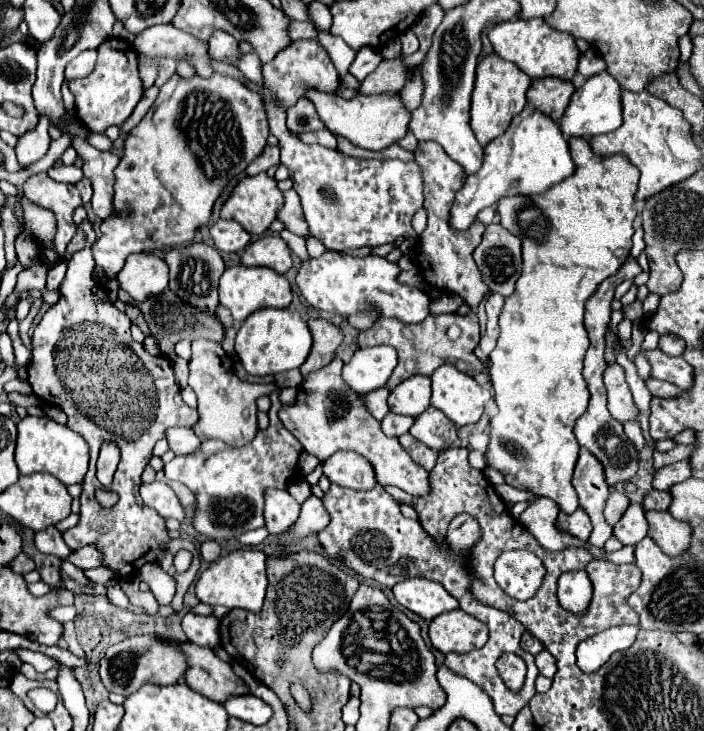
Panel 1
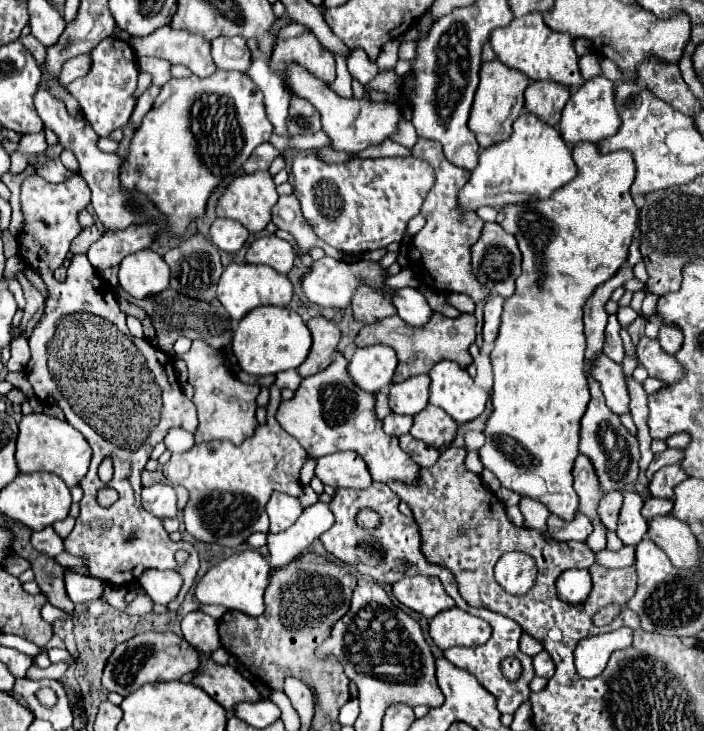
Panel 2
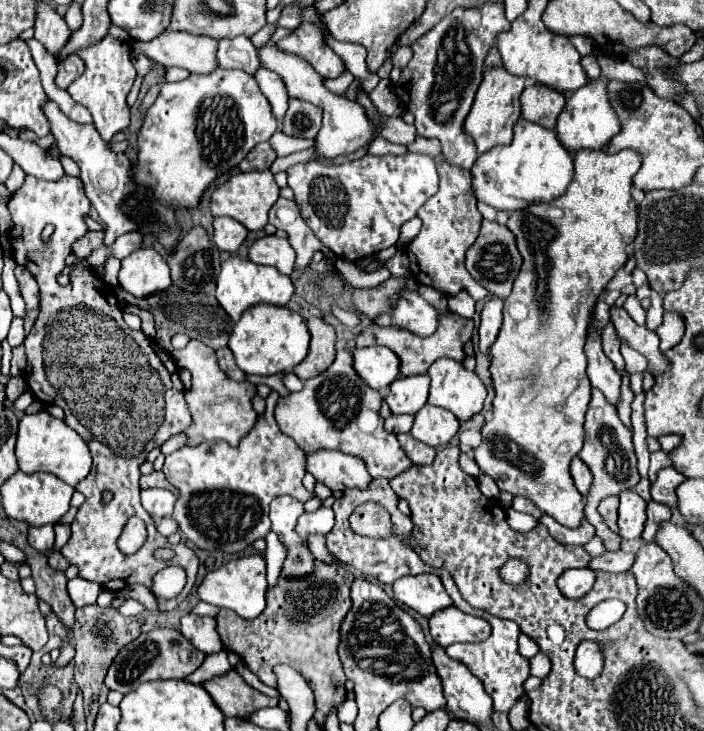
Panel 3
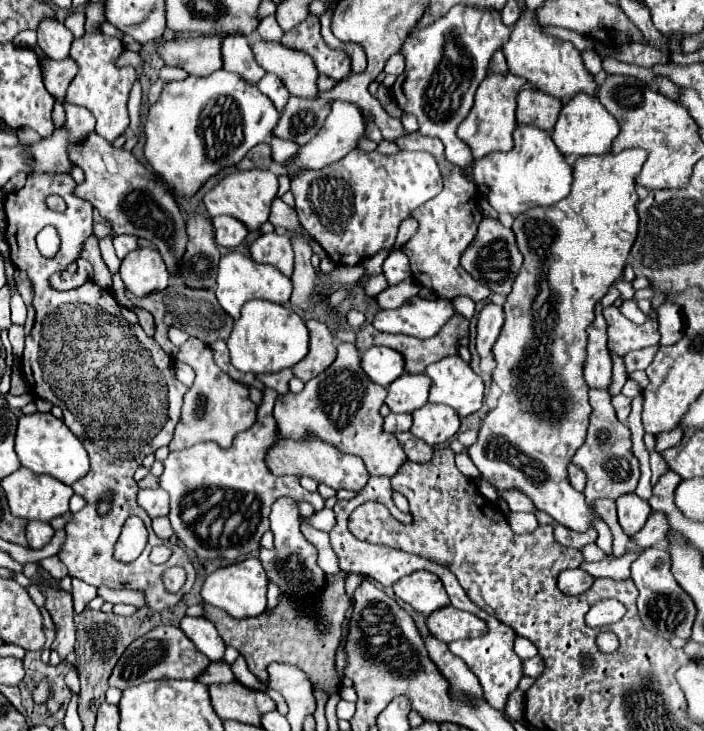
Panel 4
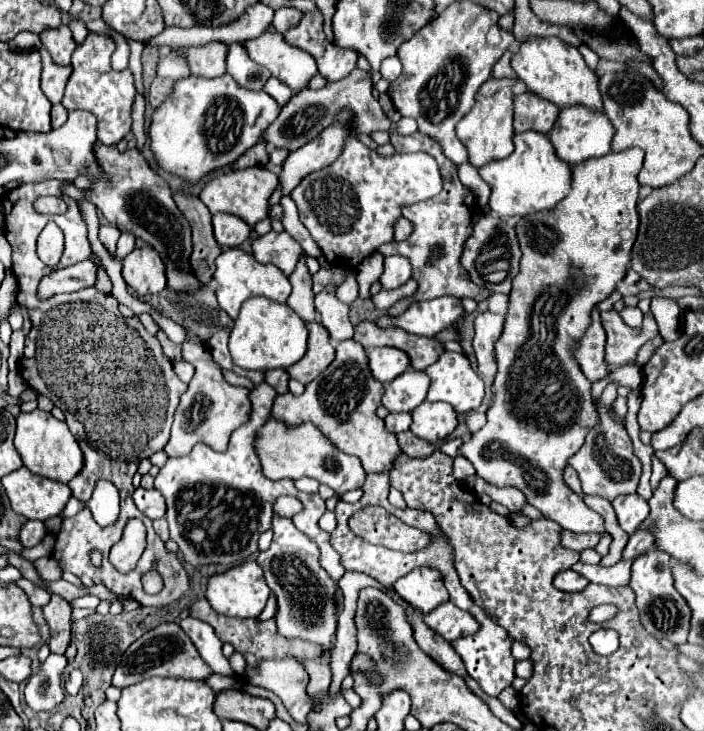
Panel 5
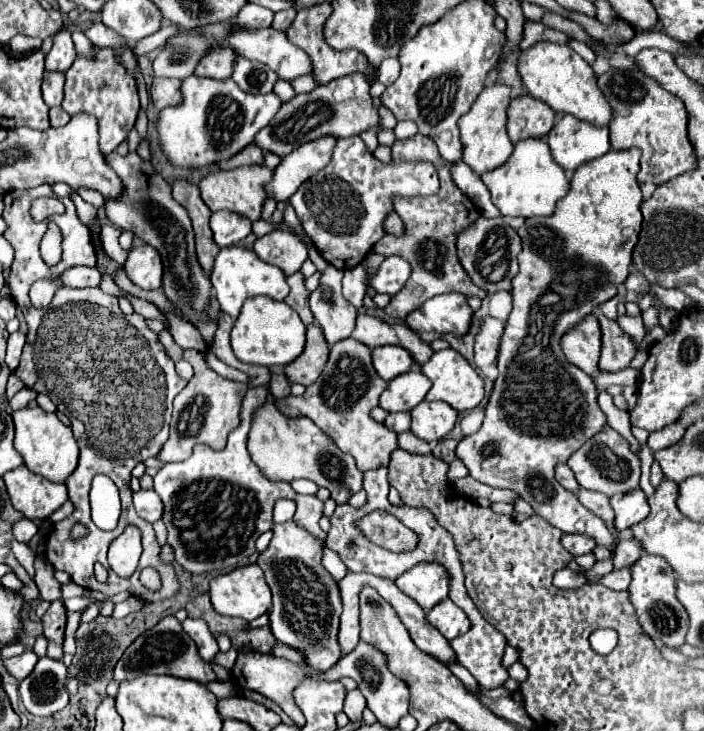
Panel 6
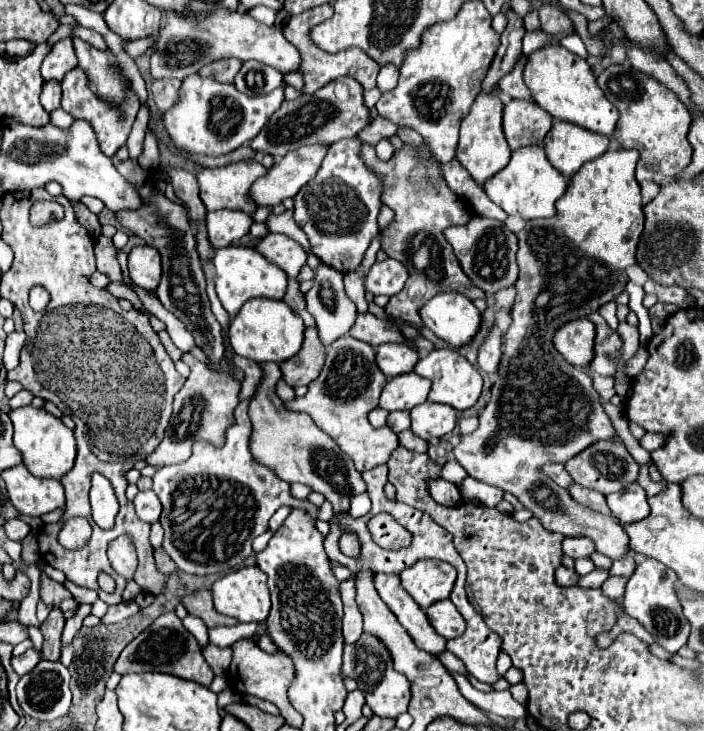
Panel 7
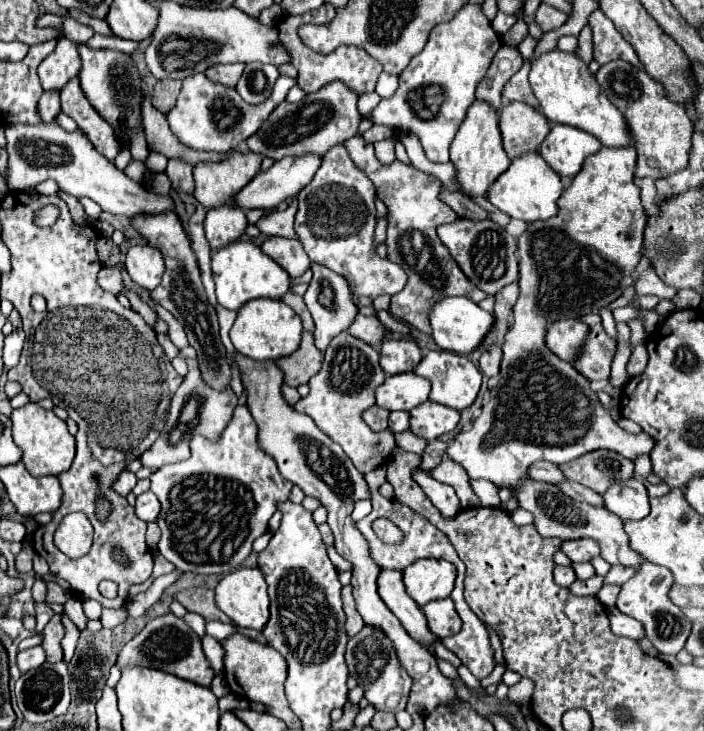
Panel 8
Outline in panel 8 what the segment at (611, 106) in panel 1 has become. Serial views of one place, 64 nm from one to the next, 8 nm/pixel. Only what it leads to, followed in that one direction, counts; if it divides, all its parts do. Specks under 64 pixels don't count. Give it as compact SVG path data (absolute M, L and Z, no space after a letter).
M556 124L540 146L542 158L562 178L572 178L580 172L586 156L598 152L602 142L574 126Z

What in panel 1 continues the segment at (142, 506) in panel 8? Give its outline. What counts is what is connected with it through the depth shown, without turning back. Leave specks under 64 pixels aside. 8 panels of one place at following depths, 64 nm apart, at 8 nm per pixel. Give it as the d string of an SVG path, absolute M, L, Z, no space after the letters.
M150 482L140 486L140 496L146 506L154 508L162 518L176 518L178 522L186 520L186 510L180 504L178 496L166 482Z

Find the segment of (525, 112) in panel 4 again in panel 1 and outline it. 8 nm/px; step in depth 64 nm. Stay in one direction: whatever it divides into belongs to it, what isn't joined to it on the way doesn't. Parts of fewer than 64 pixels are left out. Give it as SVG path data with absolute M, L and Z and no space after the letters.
M542 78L534 80L528 90L528 100L540 110L546 112L554 122L560 122L564 116L564 110L568 106L570 96L574 94L574 84L570 80L554 80L554 78Z

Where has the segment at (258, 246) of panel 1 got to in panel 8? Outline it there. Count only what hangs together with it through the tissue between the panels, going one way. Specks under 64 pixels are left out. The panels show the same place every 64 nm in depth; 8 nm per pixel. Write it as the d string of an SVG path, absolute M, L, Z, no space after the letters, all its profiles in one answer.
M270 236L262 246L262 252L268 254L276 264L280 264L290 278L302 276L310 268L310 258L306 256L298 240L288 240L280 236Z

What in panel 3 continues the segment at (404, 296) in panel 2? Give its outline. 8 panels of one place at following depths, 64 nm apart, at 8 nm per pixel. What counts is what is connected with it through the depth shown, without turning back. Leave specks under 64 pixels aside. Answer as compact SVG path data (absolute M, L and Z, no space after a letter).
M402 290L398 304L374 323L379 326L400 326L418 336L430 336L438 326L438 312L416 292Z

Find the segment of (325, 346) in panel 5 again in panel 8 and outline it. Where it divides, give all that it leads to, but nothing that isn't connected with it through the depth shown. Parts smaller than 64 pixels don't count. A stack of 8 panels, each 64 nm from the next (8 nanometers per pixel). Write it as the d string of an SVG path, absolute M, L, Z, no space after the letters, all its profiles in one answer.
M304 330L300 348L294 352L294 356L276 360L276 364L284 372L284 382L288 386L296 388L300 384L306 384L322 368L322 350L316 348L314 334Z

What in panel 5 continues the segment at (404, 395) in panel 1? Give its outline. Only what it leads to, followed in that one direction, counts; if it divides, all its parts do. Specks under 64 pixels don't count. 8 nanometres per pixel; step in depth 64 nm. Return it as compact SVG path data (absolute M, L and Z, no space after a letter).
M406 370L402 376L386 384L382 404L390 412L412 412L426 400L430 388L430 378L424 372Z

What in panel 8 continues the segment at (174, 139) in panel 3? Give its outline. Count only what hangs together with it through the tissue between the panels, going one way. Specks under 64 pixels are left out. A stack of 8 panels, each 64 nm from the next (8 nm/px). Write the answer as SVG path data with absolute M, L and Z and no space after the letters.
M194 74L182 80L182 90L176 100L176 106L166 114L170 130L180 138L182 144L194 148L194 150L206 150L206 152L228 152L234 150L240 142L248 140L258 132L258 128L264 124L264 120L270 116L270 112L284 102L286 92L296 84L296 80L288 76L280 76L276 86L272 90L272 96L262 104L246 104L236 94L234 88L226 88L222 84L216 84L208 80L204 74Z

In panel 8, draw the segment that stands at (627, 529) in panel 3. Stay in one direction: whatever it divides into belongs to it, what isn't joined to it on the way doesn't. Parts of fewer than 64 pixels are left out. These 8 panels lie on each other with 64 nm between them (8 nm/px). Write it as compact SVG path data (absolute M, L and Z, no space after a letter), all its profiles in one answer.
M636 478L612 484L602 498L604 506L622 520L640 520L650 512L648 492Z

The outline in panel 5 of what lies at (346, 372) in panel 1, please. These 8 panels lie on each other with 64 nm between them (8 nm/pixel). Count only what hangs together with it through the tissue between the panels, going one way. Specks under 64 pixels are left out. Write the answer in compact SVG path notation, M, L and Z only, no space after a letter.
M374 348L368 352L368 368L374 378L388 384L410 366L408 356L398 348Z

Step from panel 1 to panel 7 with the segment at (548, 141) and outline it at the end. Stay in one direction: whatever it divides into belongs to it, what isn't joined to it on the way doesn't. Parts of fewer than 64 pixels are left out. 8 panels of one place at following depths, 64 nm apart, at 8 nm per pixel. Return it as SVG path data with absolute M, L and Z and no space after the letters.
M534 144L530 148L520 148L518 152L512 152L512 158L498 176L486 180L484 190L490 196L494 204L498 204L508 216L520 216L524 220L532 218L550 218L556 214L554 202L566 192L568 182L566 178L552 168L550 160L546 160L546 152L540 144Z

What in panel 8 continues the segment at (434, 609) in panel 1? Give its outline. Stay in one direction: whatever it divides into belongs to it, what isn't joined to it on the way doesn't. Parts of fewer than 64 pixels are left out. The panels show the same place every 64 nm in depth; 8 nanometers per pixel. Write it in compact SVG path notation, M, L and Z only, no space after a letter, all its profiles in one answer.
M416 560L410 564L404 572L404 586L412 600L420 606L438 600L448 598L454 588L456 568L446 560Z

